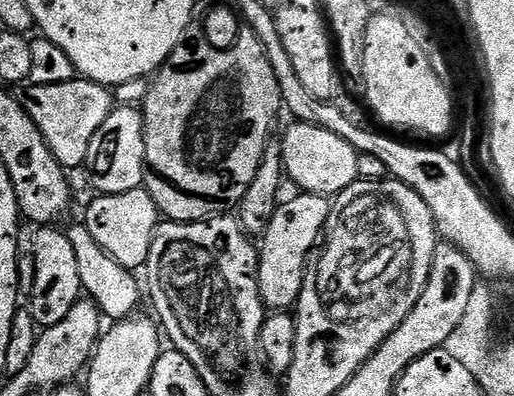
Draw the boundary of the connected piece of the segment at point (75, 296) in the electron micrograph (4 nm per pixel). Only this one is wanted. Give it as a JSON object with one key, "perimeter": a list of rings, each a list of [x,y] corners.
{"perimeter":[[[55,226],[35,228],[33,238],[33,258],[35,259],[35,281],[29,294],[29,311],[40,329],[52,328],[73,310],[81,298],[81,274],[77,274],[77,254],[73,254],[73,242],[69,242],[66,231]]]}

